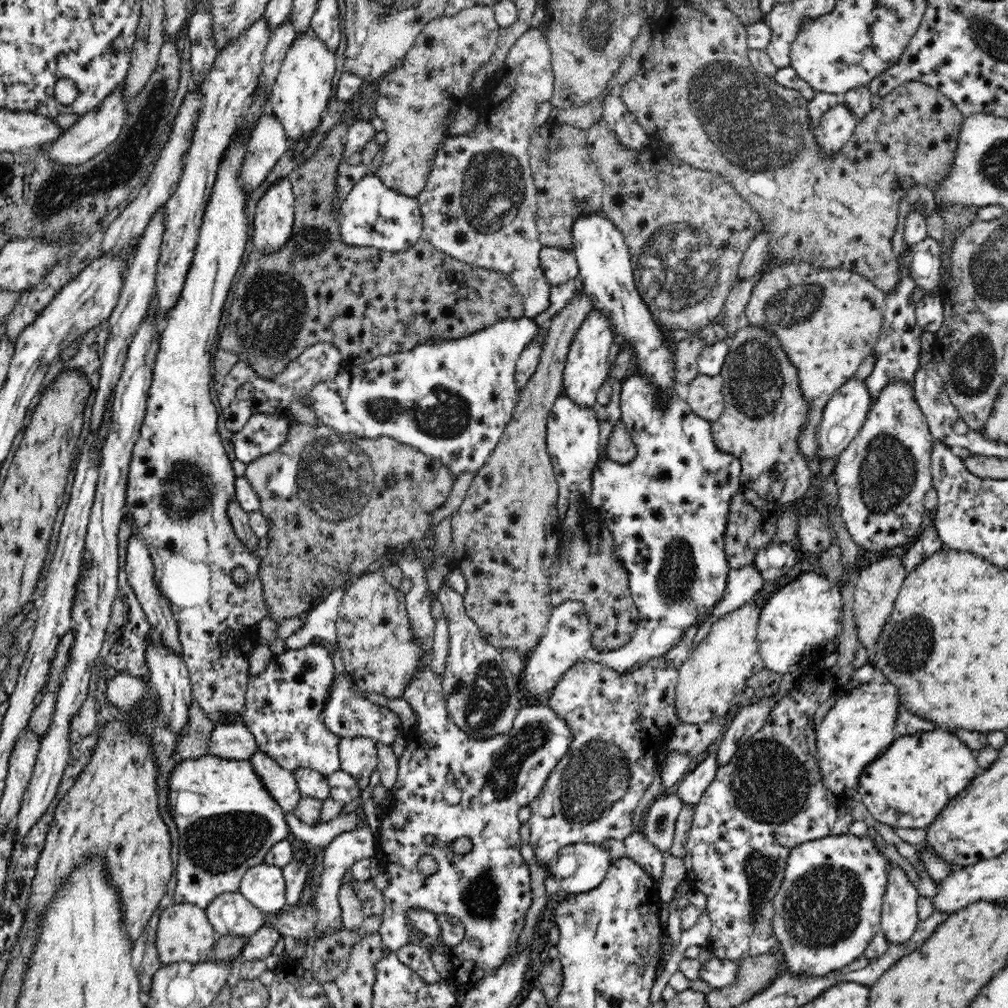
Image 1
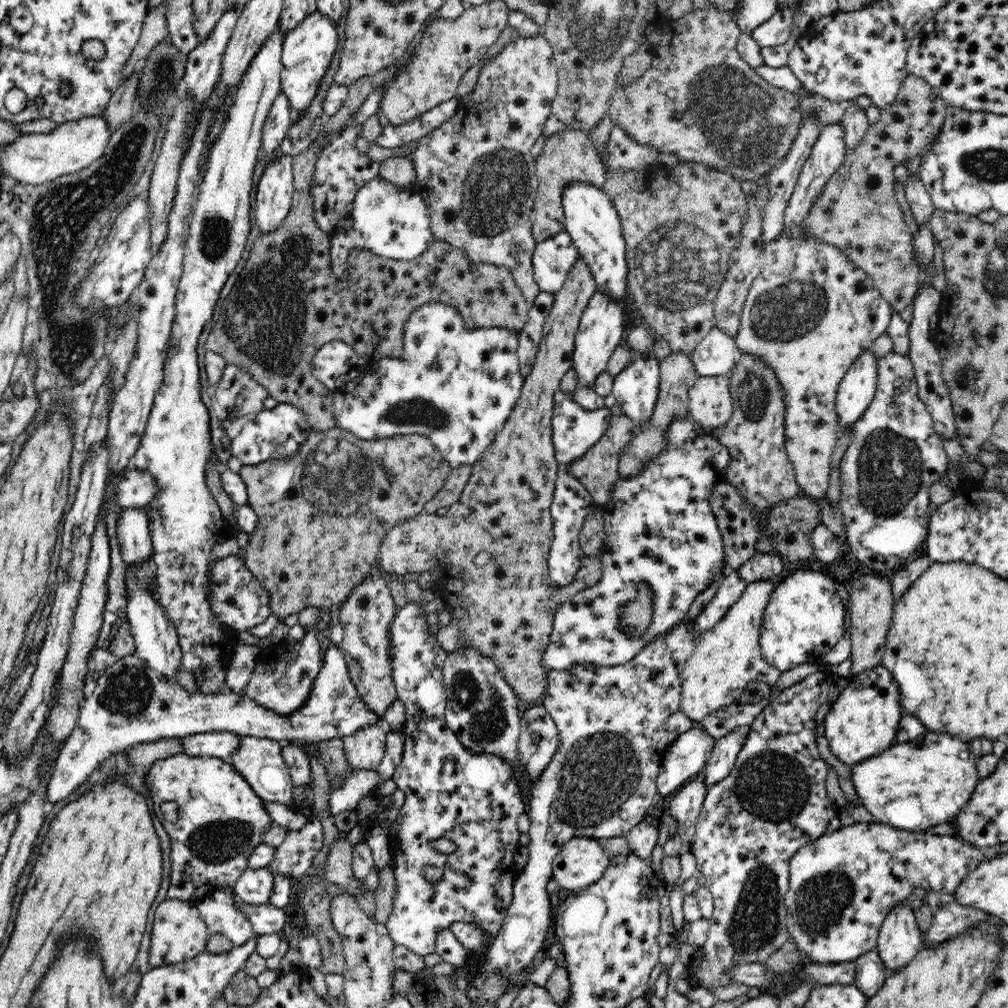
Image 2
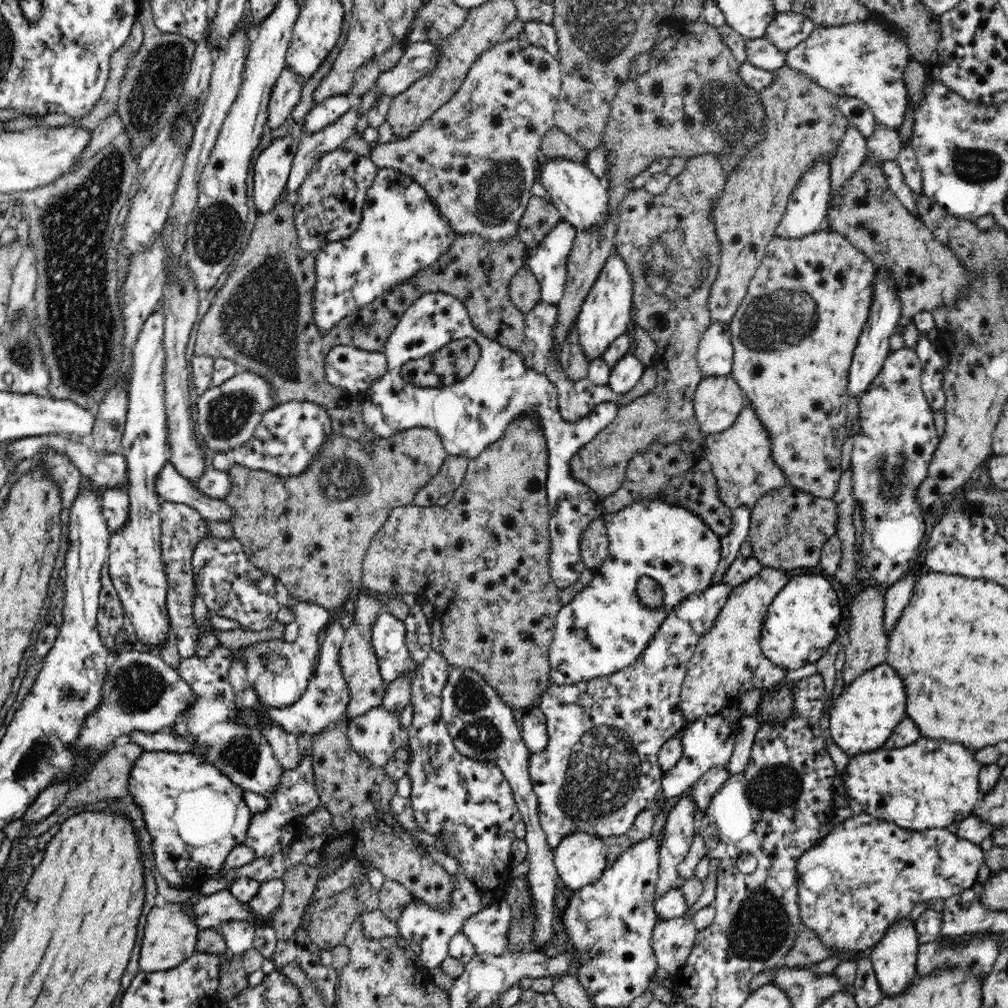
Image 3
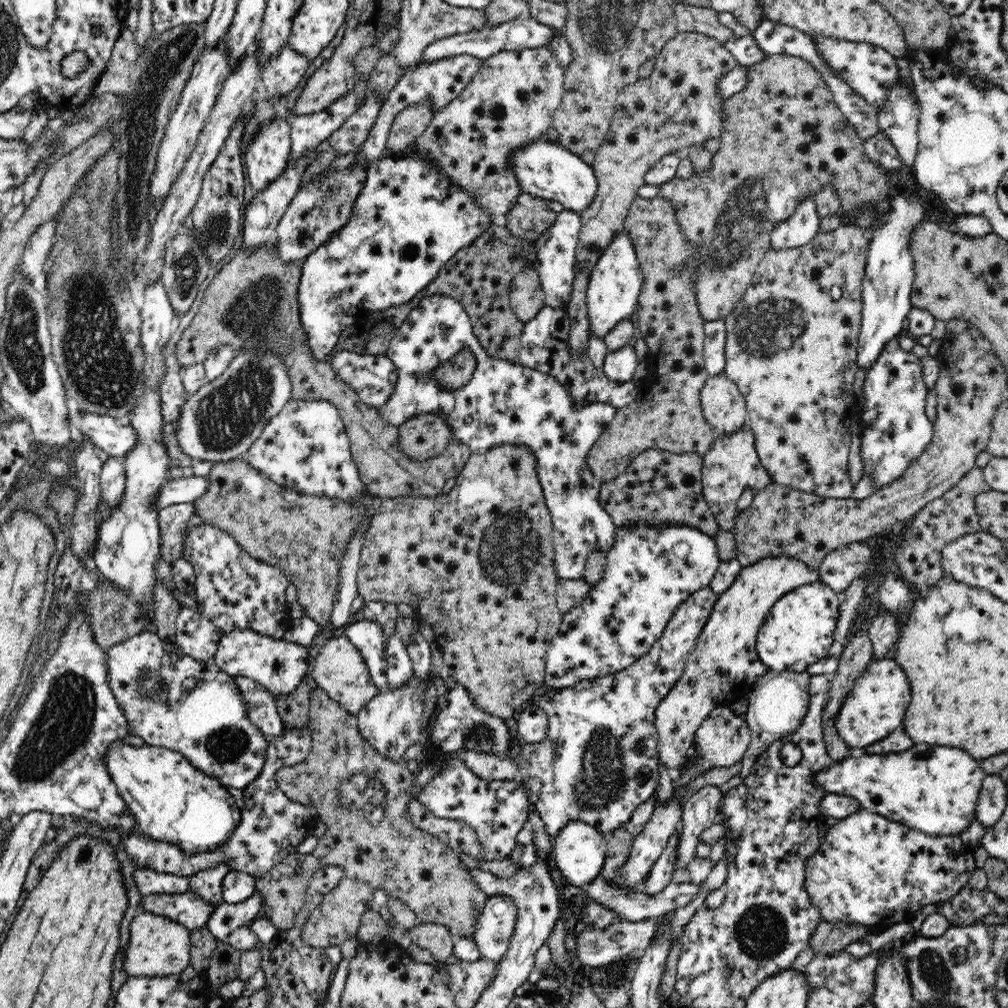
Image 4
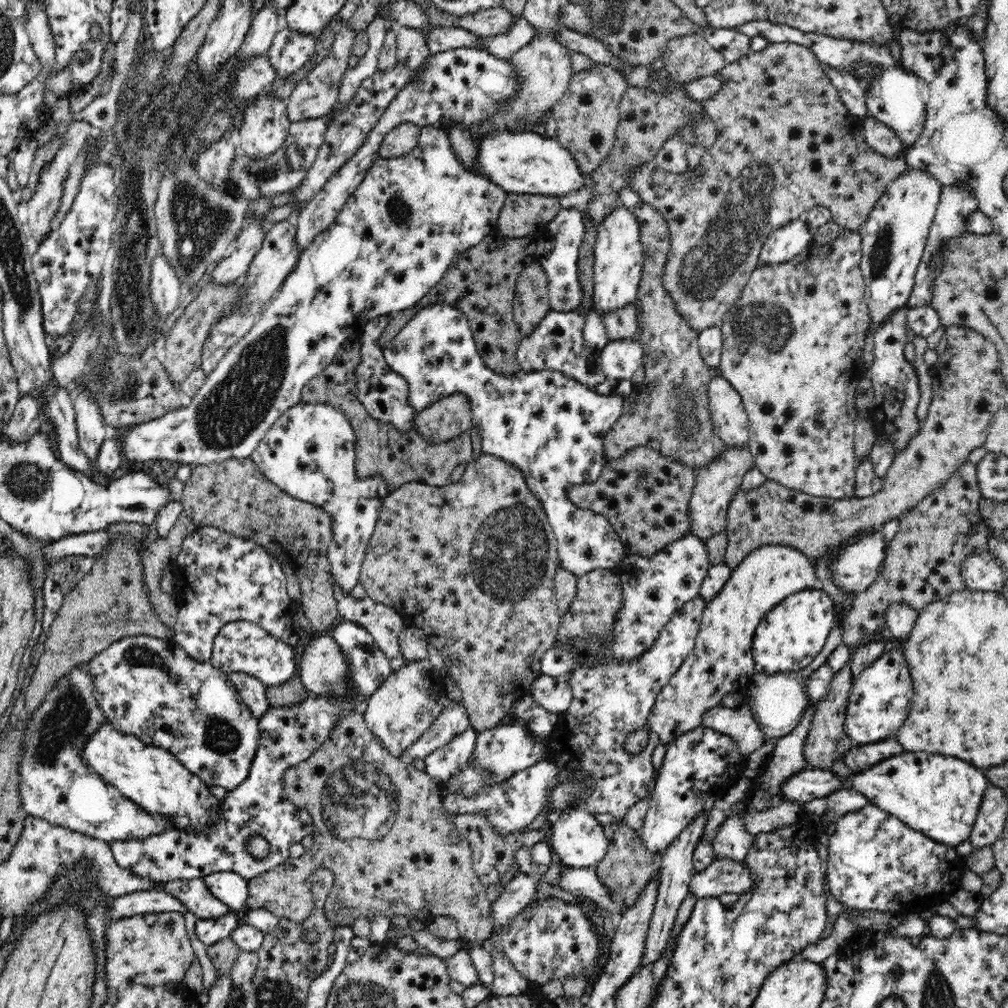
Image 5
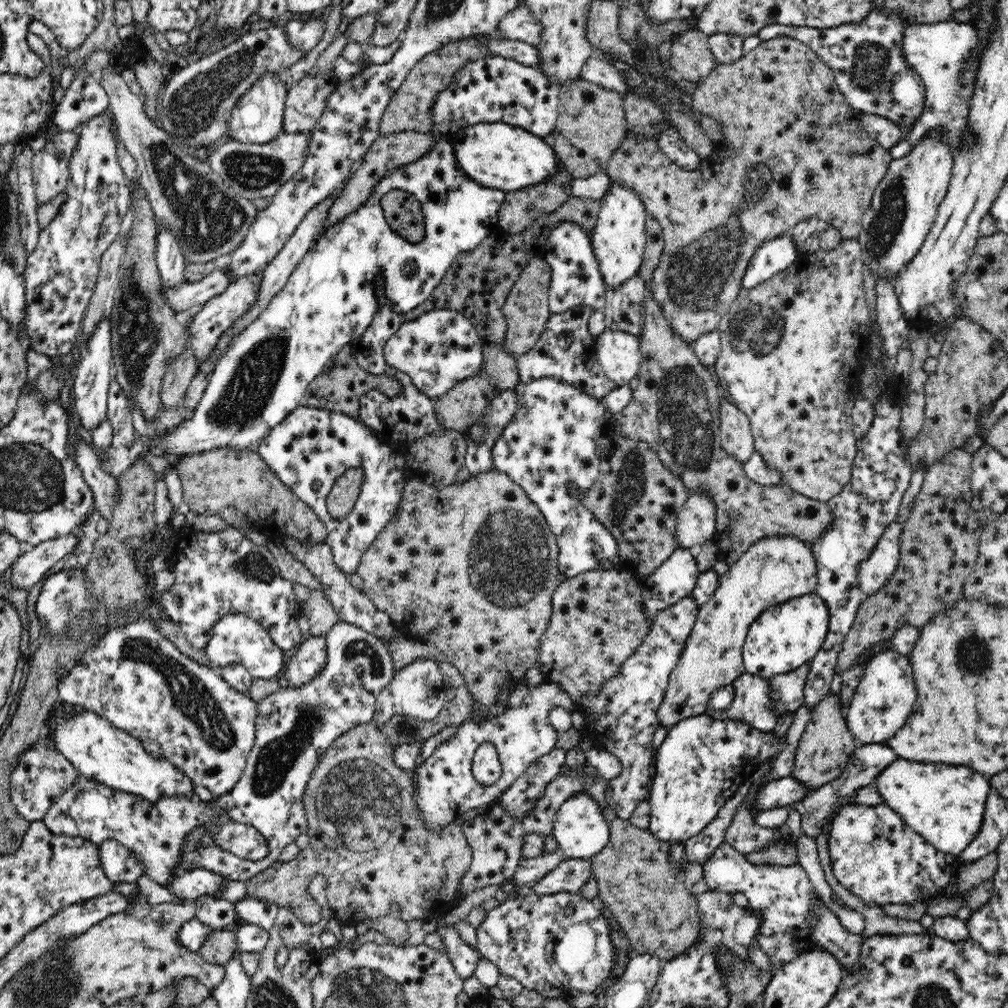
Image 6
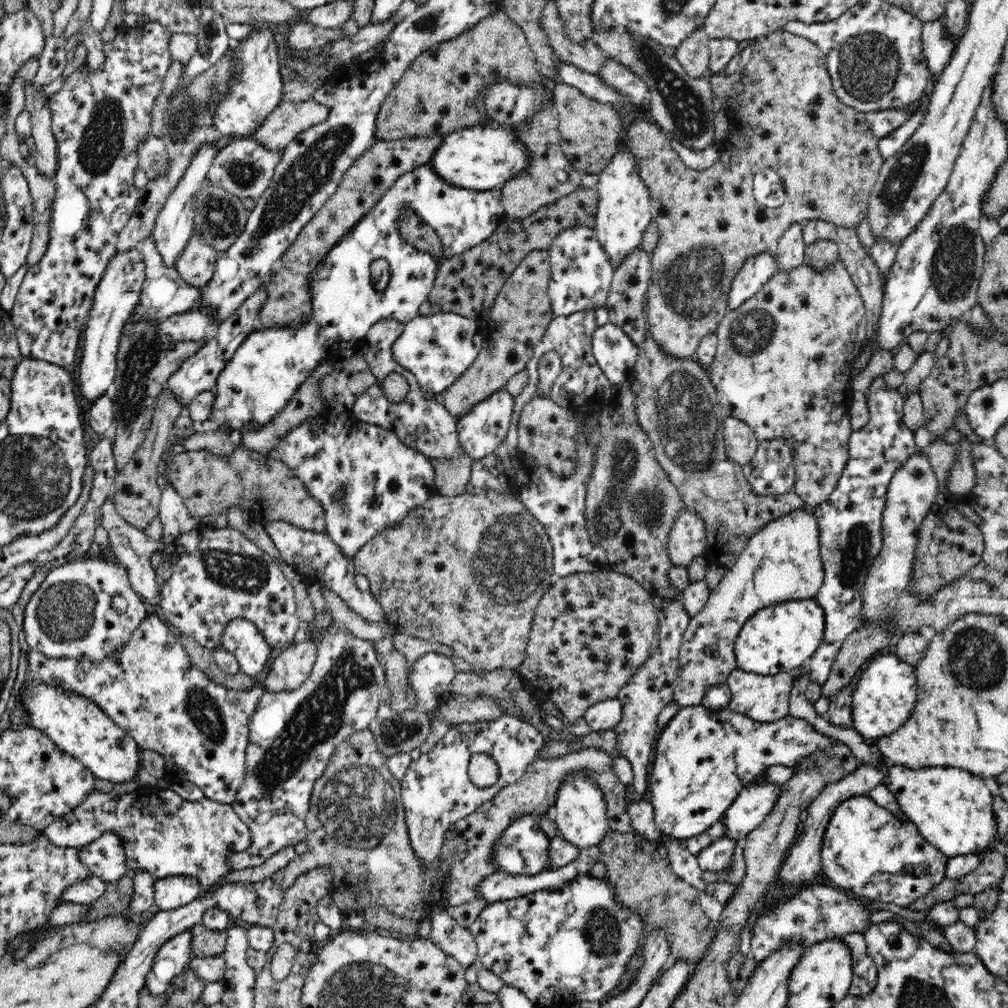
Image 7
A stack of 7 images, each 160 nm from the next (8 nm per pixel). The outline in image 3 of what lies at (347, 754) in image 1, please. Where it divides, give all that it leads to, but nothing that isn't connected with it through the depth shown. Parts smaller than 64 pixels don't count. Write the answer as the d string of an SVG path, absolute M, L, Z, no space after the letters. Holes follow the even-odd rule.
M383 703L367 713L348 720L348 739L356 753L369 760L372 766L385 766L400 748L408 746L408 731L400 721L400 712L386 710Z

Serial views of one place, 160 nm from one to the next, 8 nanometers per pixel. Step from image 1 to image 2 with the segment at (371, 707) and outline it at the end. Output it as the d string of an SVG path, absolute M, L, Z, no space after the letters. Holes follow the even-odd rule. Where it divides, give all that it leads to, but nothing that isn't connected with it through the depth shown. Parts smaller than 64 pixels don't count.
M331 641L326 647L322 659L322 669L319 676L316 676L315 684L312 686L306 702L288 716L260 706L245 694L237 696L230 691L204 694L199 689L188 691L175 679L162 677L154 669L150 669L148 664L135 654L122 656L96 680L96 687L92 695L82 702L76 726L74 726L71 736L64 742L59 755L56 756L50 776L45 779L46 796L44 796L44 801L56 804L64 800L78 786L88 781L94 771L103 769L104 765L110 763L119 753L142 743L152 743L163 739L180 739L198 733L228 731L239 734L241 738L268 738L281 743L310 746L330 738L343 739L354 734L356 730L360 730L362 726L368 726L368 724L384 723L382 716L368 710L366 704L360 700L360 695L350 679L341 645L336 646Z

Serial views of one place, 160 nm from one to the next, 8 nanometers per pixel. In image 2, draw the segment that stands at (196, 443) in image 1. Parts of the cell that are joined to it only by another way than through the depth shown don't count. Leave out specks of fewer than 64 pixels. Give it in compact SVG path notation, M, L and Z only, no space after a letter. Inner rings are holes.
M278 22L274 32L268 36L256 56L244 70L238 86L227 104L223 118L223 130L210 145L204 170L202 173L198 200L193 210L189 235L185 246L184 268L180 277L176 297L176 312L172 325L171 336L175 338L177 349L173 357L165 364L165 377L163 384L154 397L153 408L150 411L144 434L142 435L138 450L132 458L132 465L151 472L157 480L159 491L157 497L149 502L149 533L152 541L151 558L155 562L157 572L157 596L166 615L176 626L179 646L181 649L182 667L191 673L203 670L204 676L197 680L197 689L204 694L216 694L227 692L225 677L230 665L230 654L237 646L232 640L231 634L235 632L221 624L212 613L208 601L208 570L210 562L224 558L228 554L237 554L244 559L242 548L235 539L234 529L228 524L223 516L221 508L216 504L214 497L206 487L204 481L204 466L208 458L215 460L210 445L211 427L206 406L200 398L200 368L198 368L198 356L196 346L202 330L208 326L208 320L212 318L214 304L218 300L218 294L224 286L224 282L232 272L246 246L246 238L250 232L250 194L252 194L252 174L255 172L256 162L260 156L262 130L267 122L268 113L276 96L281 92L282 72L282 49L286 32L280 28Z

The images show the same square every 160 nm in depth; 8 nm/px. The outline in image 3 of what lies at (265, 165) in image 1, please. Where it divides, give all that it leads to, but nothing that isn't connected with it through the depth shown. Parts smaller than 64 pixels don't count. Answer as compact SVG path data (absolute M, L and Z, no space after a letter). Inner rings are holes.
M287 64L276 78L268 103L267 129L278 128L287 122L292 108L301 96L303 78Z

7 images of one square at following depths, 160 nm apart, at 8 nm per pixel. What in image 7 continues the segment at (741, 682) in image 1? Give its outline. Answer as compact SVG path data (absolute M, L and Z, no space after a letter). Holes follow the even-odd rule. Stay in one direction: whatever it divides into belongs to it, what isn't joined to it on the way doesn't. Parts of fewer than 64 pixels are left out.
M804 504L796 510L786 512L780 518L760 527L748 541L744 550L736 557L735 564L723 574L718 585L711 590L703 610L691 618L688 629L684 632L679 652L677 676L673 683L673 700L680 707L701 704L704 694L709 688L727 683L730 674L737 669L734 656L734 642L741 627L758 610L775 606L784 602L814 599L824 580L824 567L820 552L820 529L815 511L810 505Z

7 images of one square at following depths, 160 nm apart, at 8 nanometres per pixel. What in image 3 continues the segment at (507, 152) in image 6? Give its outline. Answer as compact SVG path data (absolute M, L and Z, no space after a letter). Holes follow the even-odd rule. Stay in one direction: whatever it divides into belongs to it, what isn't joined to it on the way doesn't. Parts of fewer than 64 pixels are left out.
M566 158L545 159L538 161L534 176L550 195L550 201L559 210L562 219L577 230L604 222L605 215L608 214L607 187L603 180L588 169L585 162Z

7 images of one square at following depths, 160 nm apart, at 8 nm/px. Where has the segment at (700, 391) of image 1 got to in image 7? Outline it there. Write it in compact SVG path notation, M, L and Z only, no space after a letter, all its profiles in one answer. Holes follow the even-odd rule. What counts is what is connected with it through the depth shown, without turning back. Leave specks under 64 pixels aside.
M728 414L723 418L724 446L729 460L747 465L757 451L759 440L744 421Z

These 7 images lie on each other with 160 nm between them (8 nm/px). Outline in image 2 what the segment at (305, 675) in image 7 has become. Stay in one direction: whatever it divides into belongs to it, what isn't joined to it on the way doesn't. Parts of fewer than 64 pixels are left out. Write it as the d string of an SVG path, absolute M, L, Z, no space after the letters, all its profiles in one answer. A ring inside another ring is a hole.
M374 571L359 584L336 610L336 621L344 625L344 640L341 643L350 679L356 687L360 700L368 710L382 716L386 708L397 698L397 690L392 679L392 670L388 661L389 625L393 622L398 608L387 587L386 576Z

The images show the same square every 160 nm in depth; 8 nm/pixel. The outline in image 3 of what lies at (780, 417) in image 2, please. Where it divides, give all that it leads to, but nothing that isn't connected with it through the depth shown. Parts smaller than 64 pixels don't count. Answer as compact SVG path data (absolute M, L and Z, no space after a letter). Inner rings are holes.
M748 401L732 426L722 432L706 436L704 451L716 477L718 498L728 508L736 509L744 505L752 509L756 500L764 496L768 490L788 485L784 473L770 457L768 431L760 423L756 411Z

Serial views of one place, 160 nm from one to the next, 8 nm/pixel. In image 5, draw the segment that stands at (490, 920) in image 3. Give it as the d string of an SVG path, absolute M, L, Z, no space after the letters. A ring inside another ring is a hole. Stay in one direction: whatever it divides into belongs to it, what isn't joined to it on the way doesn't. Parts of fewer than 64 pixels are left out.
M527 846L515 852L515 864L516 874L491 904L493 930L500 930L533 900L547 872L546 866L533 861L531 849ZM492 951L494 978L489 987L496 995L511 996L522 995L529 982L520 975L516 967L502 951Z

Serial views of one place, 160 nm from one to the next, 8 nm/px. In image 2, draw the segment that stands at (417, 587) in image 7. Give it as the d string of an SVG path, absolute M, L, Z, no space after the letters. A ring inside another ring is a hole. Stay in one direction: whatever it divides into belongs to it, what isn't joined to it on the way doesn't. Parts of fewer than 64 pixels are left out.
M579 254L562 288L553 296L554 302L543 326L537 357L532 370L525 376L520 399L509 414L504 428L472 464L470 478L460 499L453 502L444 515L420 512L392 526L380 542L374 562L374 571L382 572L386 578L401 580L408 573L428 571L435 579L431 587L434 594L442 598L445 610L452 616L450 624L440 628L435 636L438 645L446 654L467 648L490 657L504 681L516 693L517 700L527 703L540 702L547 689L548 670L544 668L543 656L551 640L556 612L560 608L560 604L553 599L557 585L550 579L547 565L553 534L549 508L557 478L557 462L551 436L553 397L564 373L572 368L575 334L583 310L596 286L590 265ZM482 552L488 552L490 558L482 568L478 568L476 556Z

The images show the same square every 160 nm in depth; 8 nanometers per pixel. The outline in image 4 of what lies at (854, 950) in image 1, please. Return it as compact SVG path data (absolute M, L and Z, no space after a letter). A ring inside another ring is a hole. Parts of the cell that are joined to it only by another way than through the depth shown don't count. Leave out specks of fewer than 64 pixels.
M860 809L858 812L851 814L848 818L840 819L834 824L829 831L826 831L823 836L822 844L816 854L812 855L806 868L806 890L810 898L817 905L818 910L822 916L822 920L841 920L847 924L857 924L858 926L865 926L871 930L877 930L880 927L890 927L893 924L900 922L909 922L926 904L936 905L939 902L950 900L951 897L958 894L963 887L968 883L970 874L976 870L974 864L974 855L972 855L973 847L964 844L959 836L932 836L924 834L924 832L910 828L902 823L890 820L885 816L876 814L875 812Z

